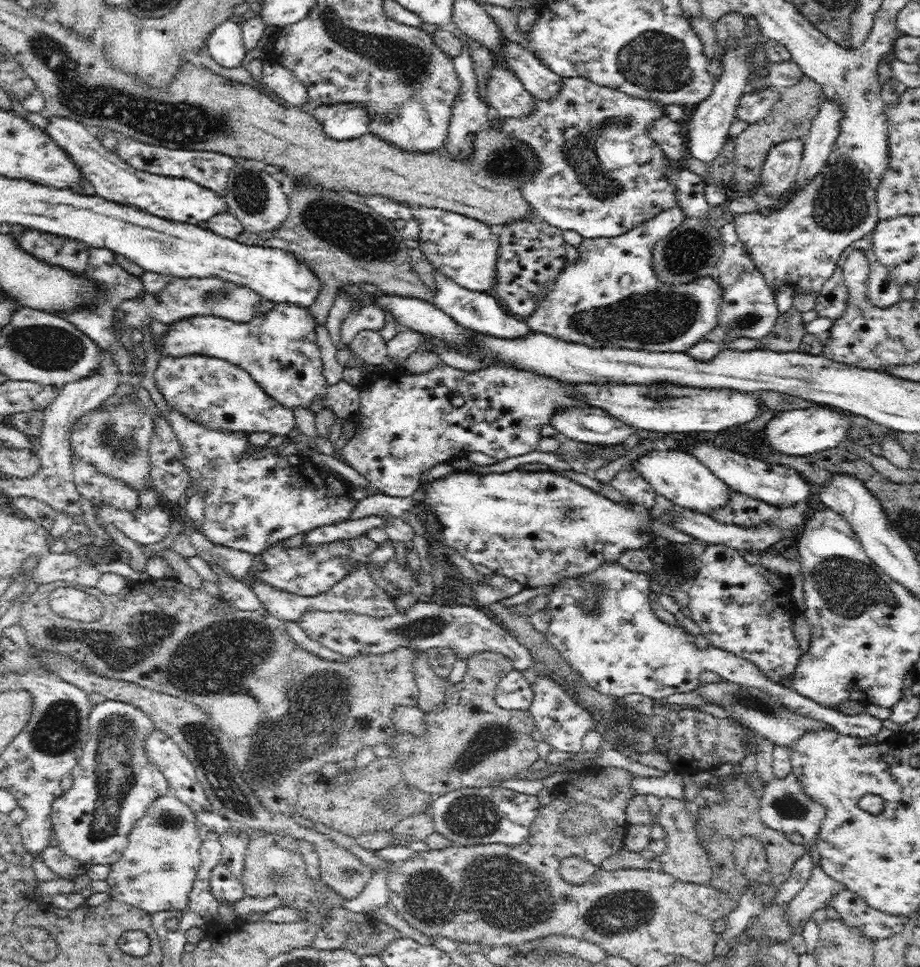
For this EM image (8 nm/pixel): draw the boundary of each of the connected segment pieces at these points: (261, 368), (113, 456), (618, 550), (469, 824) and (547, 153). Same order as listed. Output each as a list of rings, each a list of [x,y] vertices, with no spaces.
[[[278,303],[267,314],[255,315],[250,322],[202,315],[169,324],[159,342],[164,356],[180,358],[190,354],[214,356],[244,368],[264,392],[289,409],[306,407],[317,398],[325,399],[327,383],[315,333],[316,321],[309,308]]]
[[[127,395],[123,402],[113,409],[98,409],[86,412],[74,424],[70,432],[71,450],[82,459],[82,463],[94,465],[100,473],[106,473],[136,489],[149,486],[151,464],[150,439],[154,430],[153,415],[140,400],[133,400]]]
[[[475,470],[470,473],[459,471],[454,472],[454,474],[448,474],[448,476],[440,478],[440,480],[432,480],[430,484],[426,484],[422,489],[424,489],[424,498],[422,498],[421,502],[426,504],[426,507],[430,508],[430,512],[433,512],[436,518],[440,520],[440,536],[450,548],[457,550],[471,563],[482,564],[498,575],[504,575],[512,580],[517,580],[524,588],[540,588],[540,586],[556,585],[564,579],[587,575],[605,563],[617,561],[620,554],[625,550],[643,549],[650,541],[653,541],[654,533],[649,526],[652,518],[650,511],[646,508],[642,508],[639,504],[634,504],[633,502],[629,502],[629,507],[628,505],[624,506],[623,503],[616,503],[604,497],[601,493],[596,493],[590,488],[568,479],[568,477],[555,473],[554,470],[544,472],[514,470],[514,472],[498,472],[484,475],[478,474]]]
[[[467,787],[434,796],[431,800],[432,821],[436,832],[453,844],[474,846],[492,842],[522,844],[530,836],[530,826],[539,814],[537,796],[492,787]]]
[[[583,76],[563,77],[560,92],[553,99],[535,99],[529,115],[505,119],[501,123],[501,129],[510,138],[531,146],[538,157],[538,172],[521,186],[530,209],[550,226],[563,232],[575,231],[584,239],[590,239],[621,236],[657,214],[678,206],[667,172],[673,162],[646,131],[663,115],[664,108],[658,107],[658,103],[597,85]]]

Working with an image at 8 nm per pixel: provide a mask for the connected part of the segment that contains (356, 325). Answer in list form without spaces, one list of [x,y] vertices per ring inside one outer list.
[[[369,303],[360,310],[353,309],[345,317],[341,326],[340,341],[348,345],[360,330],[382,330],[382,328],[384,328],[384,312],[380,307]]]

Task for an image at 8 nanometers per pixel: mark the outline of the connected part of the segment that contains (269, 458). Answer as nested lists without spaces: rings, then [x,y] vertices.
[[[169,407],[169,411],[171,418],[169,423],[182,445],[183,465],[190,475],[195,490],[203,494],[205,518],[200,530],[214,545],[224,545],[258,555],[276,542],[350,518],[350,510],[354,510],[357,500],[351,496],[340,497],[335,494],[334,490],[326,485],[317,465],[308,457],[298,456],[297,453],[277,454],[274,450],[275,442],[257,448],[248,441],[247,432],[212,430],[174,411],[172,407]]]

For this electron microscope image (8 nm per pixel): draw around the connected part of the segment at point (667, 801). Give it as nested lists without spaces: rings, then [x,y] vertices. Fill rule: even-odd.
[[[670,797],[662,799],[656,824],[662,826],[665,830],[666,848],[662,854],[655,855],[652,859],[655,867],[684,882],[710,884],[713,873],[711,860],[705,848],[700,844],[695,821],[690,812],[686,810],[684,800]]]

